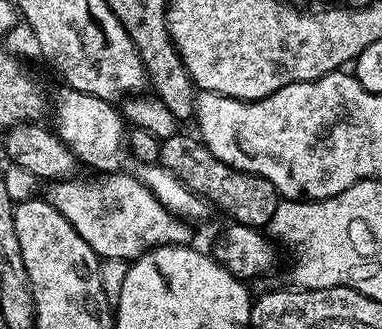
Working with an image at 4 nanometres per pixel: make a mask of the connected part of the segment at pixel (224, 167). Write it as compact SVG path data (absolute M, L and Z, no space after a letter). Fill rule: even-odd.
M179 131L161 142L161 159L159 164L175 179L179 179L195 195L209 202L214 210L222 209L230 222L237 222L249 228L264 230L271 223L271 215L275 215L275 207L283 200L277 188L267 179L263 179L254 173L239 171L223 159L215 159L211 151L196 136L188 137L185 131Z

